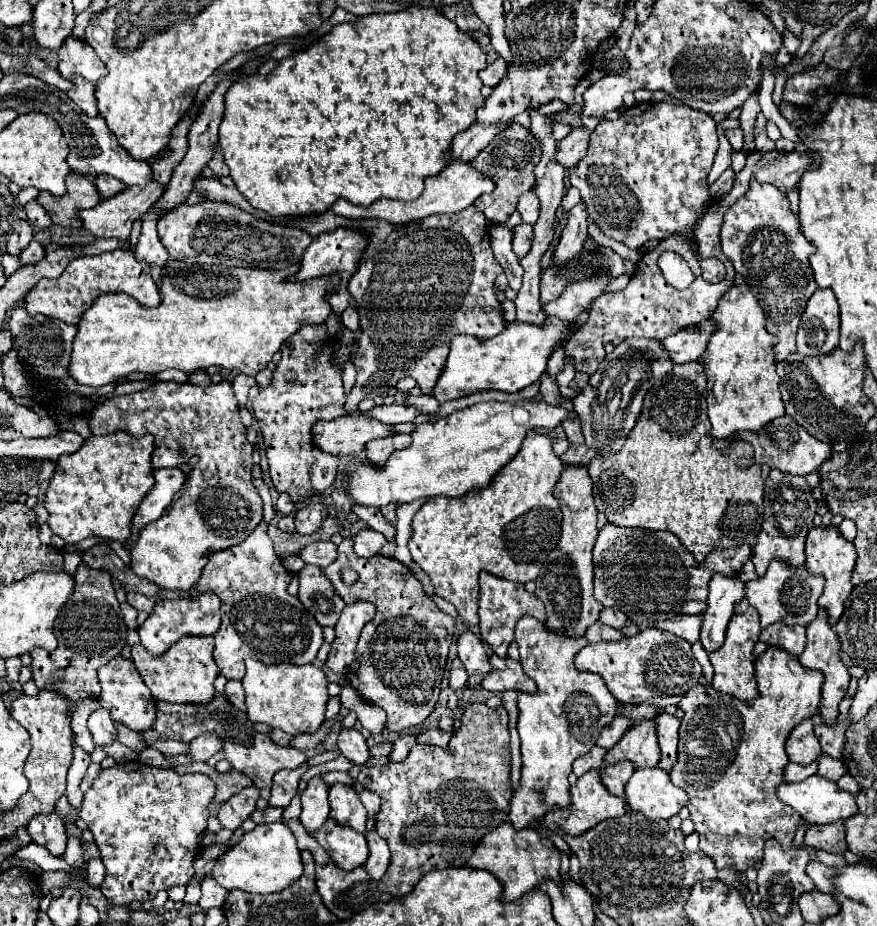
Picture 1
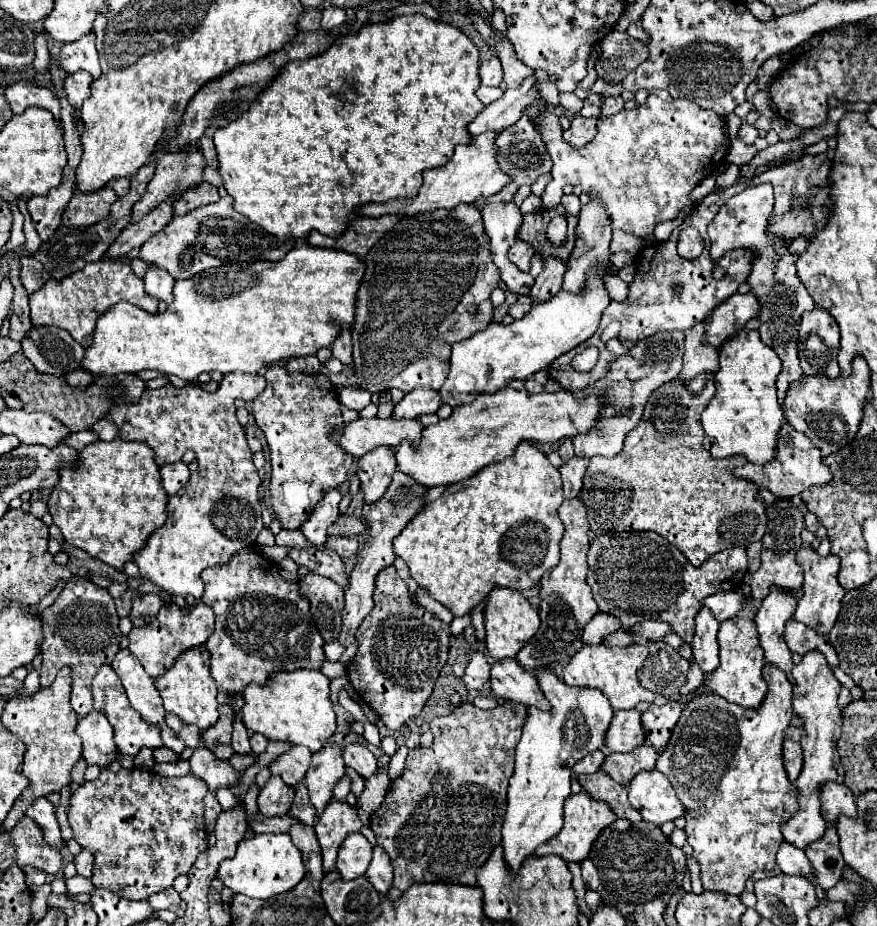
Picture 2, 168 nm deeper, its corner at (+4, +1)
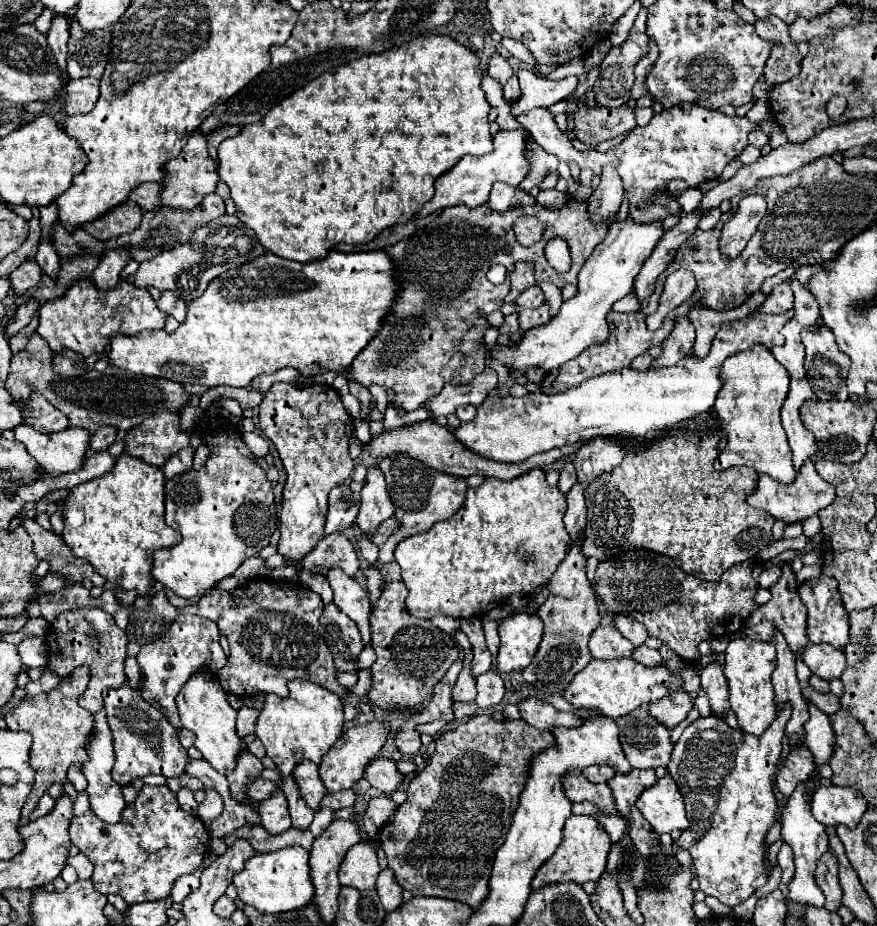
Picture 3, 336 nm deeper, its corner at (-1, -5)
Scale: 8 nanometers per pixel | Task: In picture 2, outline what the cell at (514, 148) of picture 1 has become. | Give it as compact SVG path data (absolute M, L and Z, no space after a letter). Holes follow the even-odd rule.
M523 114L519 118L517 124L509 126L507 130L503 130L497 138L495 138L495 146L497 146L497 152L495 152L495 160L499 162L499 168L511 178L511 182L507 184L507 188L503 188L499 194L491 196L491 198L479 198L477 202L477 210L483 210L483 206L487 202L511 202L517 188L523 186L523 184L533 184L541 174L549 172L551 170L551 158L547 154L547 148L543 146L541 138L539 138L539 132L535 130L535 126L531 124L531 120Z

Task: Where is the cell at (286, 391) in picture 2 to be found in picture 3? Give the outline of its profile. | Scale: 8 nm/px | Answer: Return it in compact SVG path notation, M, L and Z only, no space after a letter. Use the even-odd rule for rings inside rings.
M276 382L266 392L258 410L258 424L264 436L274 442L288 474L282 498L278 554L300 562L324 538L328 492L354 472L354 460L348 454L354 422L336 390L319 384L299 387Z

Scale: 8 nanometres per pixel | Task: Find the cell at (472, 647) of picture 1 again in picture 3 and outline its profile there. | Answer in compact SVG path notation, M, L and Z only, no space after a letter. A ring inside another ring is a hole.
M492 670L476 678L476 688L478 688L476 704L484 710L498 706L504 698L504 682L502 682L500 674L496 674Z

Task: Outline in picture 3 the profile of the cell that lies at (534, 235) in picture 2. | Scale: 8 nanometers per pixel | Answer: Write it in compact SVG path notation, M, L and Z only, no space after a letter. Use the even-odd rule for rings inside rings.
M570 196L558 210L554 226L544 228L540 242L524 248L512 232L512 222L520 214L520 208L512 208L510 212L492 212L486 204L474 210L464 204L456 204L442 210L442 214L426 228L394 246L388 246L386 252L400 270L400 294L392 314L378 330L376 338L350 364L348 378L366 388L380 384L396 394L406 392L406 412L424 406L440 392L440 388L444 388L446 382L470 382L486 368L484 330L488 330L488 322L484 316L502 308L504 296L510 290L510 280L494 286L486 278L488 268L492 264L502 264L506 270L512 270L516 262L524 260L534 264L538 284L552 282L558 288L576 284L578 272L592 254L592 248L604 240L608 224L618 218L612 216L610 220L594 224L588 216L588 204ZM550 238L566 240L572 256L568 272L558 272L548 264L544 248Z

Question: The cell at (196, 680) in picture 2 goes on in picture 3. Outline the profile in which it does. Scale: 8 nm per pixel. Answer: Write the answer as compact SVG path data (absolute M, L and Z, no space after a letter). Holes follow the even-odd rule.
M204 670L200 672L200 676L192 676L192 680L188 680L188 684L180 690L176 704L180 712L180 722L186 730L194 732L194 746L200 750L204 760L210 762L210 766L220 774L230 774L236 766L238 754L246 750L246 746L236 734L236 710L228 704L226 692L220 688L218 678Z

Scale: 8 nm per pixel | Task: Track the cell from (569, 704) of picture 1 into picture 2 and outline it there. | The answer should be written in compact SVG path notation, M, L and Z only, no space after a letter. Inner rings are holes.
M539 666L535 670L537 682L545 698L551 702L549 712L541 712L535 706L527 706L527 720L523 724L523 736L517 744L517 754L515 754L515 772L509 780L509 790L507 790L507 812L503 820L503 850L505 850L505 860L511 866L511 870L517 870L521 862L535 852L535 848L549 838L553 838L561 826L563 826L563 804L567 796L571 794L571 774L573 774L573 764L587 756L593 750L603 748L603 734L609 728L609 722L613 718L611 704L599 690L575 690L575 686L567 686L561 678L557 678L553 668Z

